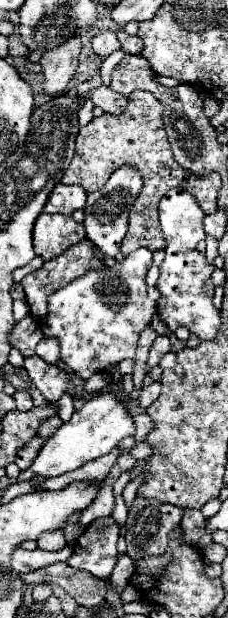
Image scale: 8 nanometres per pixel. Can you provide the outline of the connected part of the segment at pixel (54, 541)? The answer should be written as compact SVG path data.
M55 530L51 534L43 534L43 538L39 538L37 546L43 550L51 550L51 552L61 550L61 548L65 548L65 536L61 530Z

